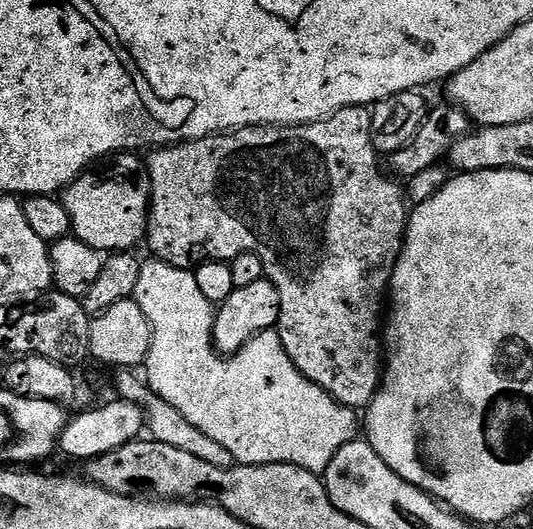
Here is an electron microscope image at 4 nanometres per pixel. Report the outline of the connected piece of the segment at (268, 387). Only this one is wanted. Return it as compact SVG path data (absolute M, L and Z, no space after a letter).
M144 259L141 274L137 277L137 290L133 298L137 302L137 306L141 306L141 310L145 310L145 318L149 318L149 326L151 327L151 345L145 361L147 387L152 388L163 400L167 400L169 406L174 406L181 414L185 414L185 422L197 426L197 430L201 430L201 434L213 438L213 442L217 442L217 446L225 446L225 450L229 450L229 454L233 454L236 462L241 464L292 464L293 466L301 466L310 472L323 474L326 473L329 462L333 462L333 454L337 454L337 450L341 450L341 446L353 442L360 435L361 420L360 417L359 420L355 417L358 416L356 409L337 402L325 390L321 390L321 386L317 386L312 380L305 378L305 374L301 374L301 370L297 370L297 366L293 366L278 331L262 332L259 336L253 337L248 344L241 346L241 350L237 350L226 358L216 352L212 336L217 308L216 305L209 302L209 298L205 298L205 294L201 294L192 269L178 268L167 264L164 260Z

